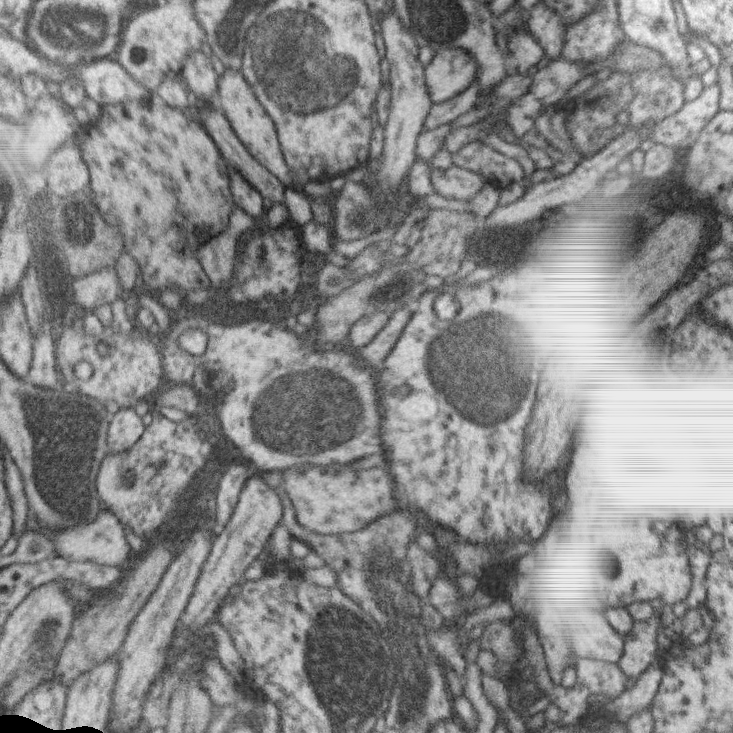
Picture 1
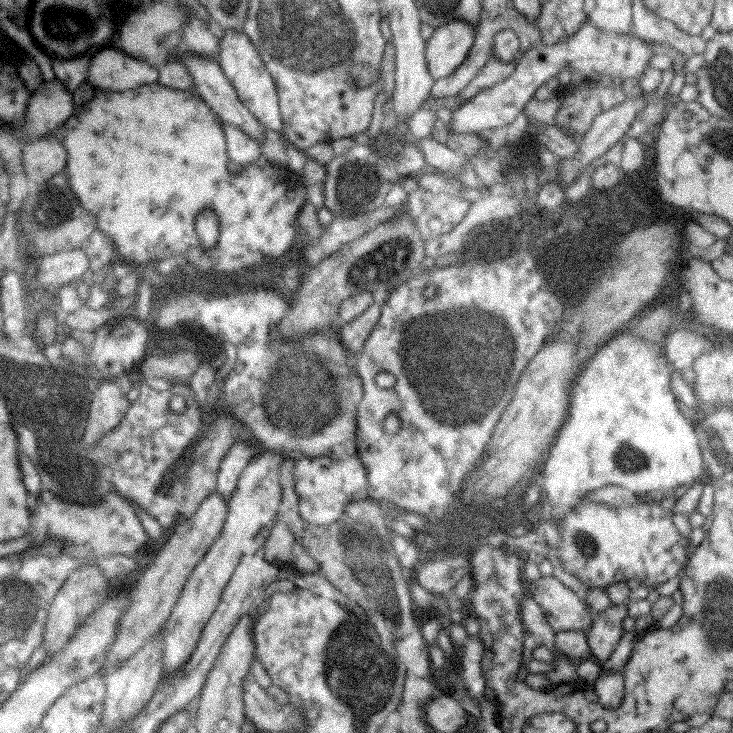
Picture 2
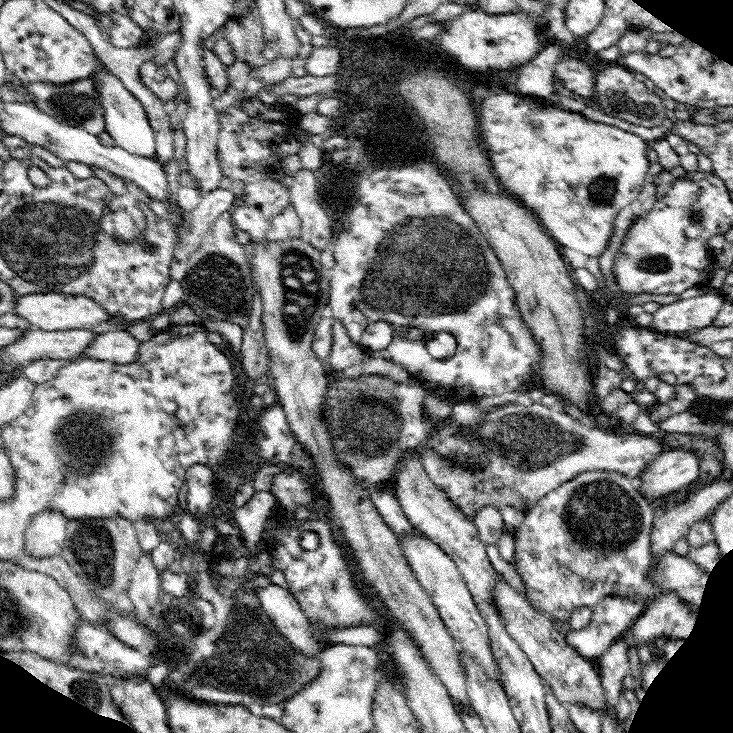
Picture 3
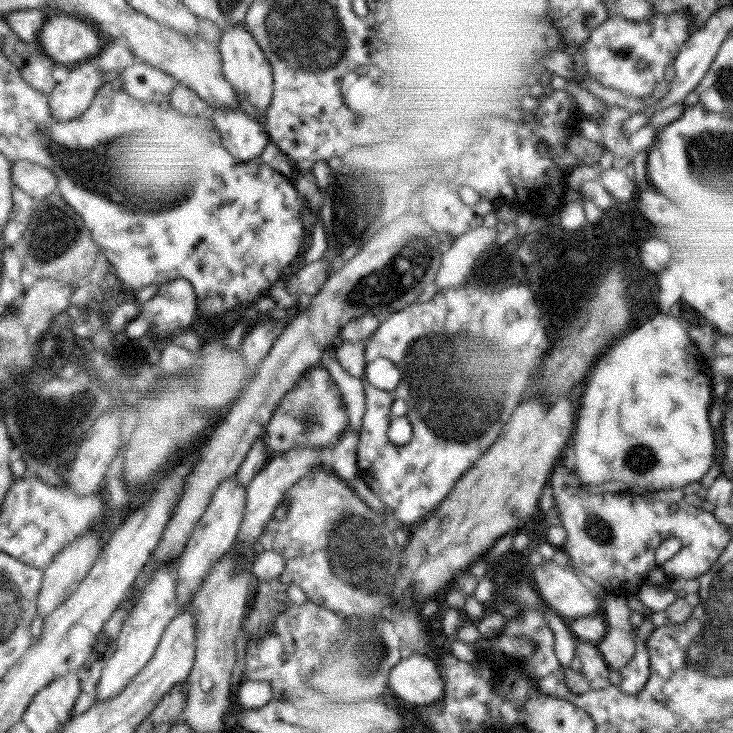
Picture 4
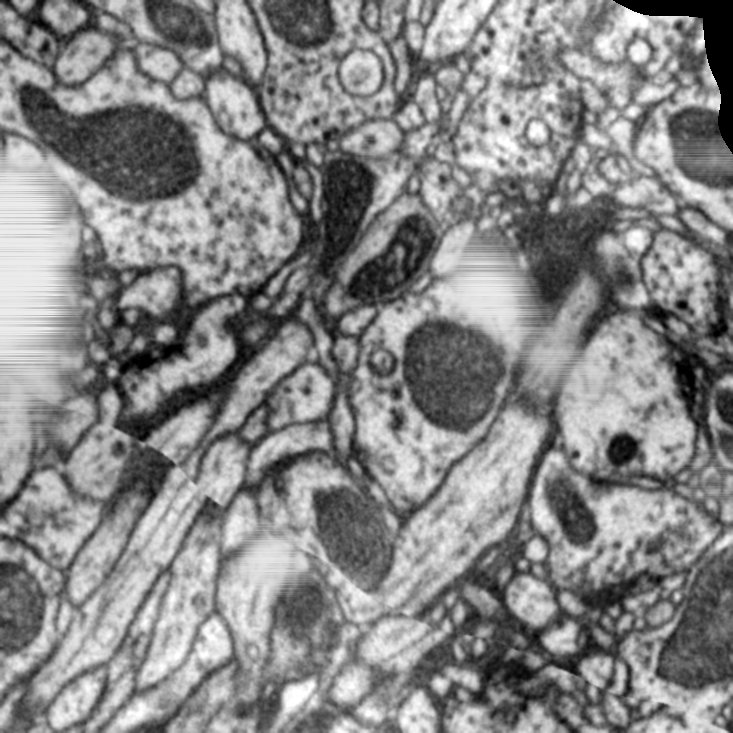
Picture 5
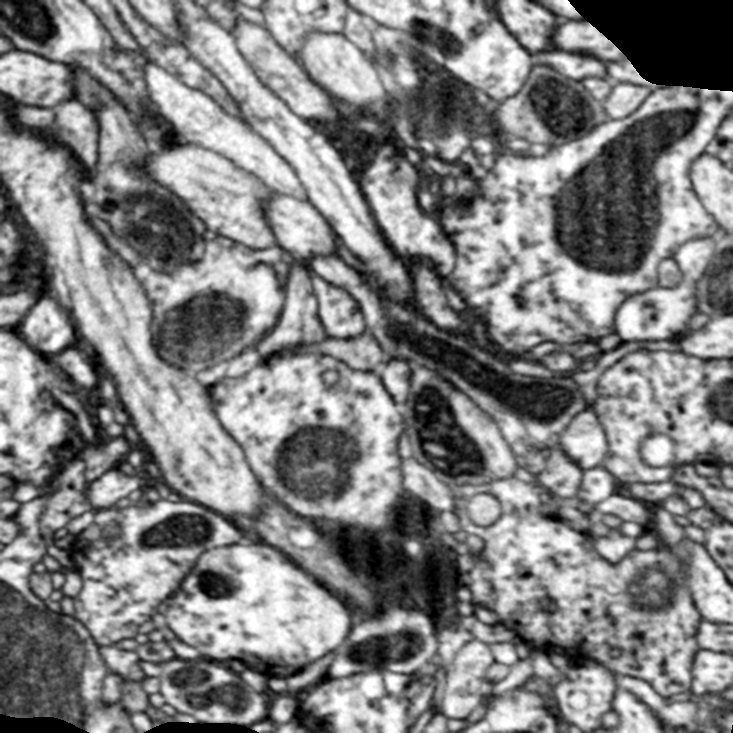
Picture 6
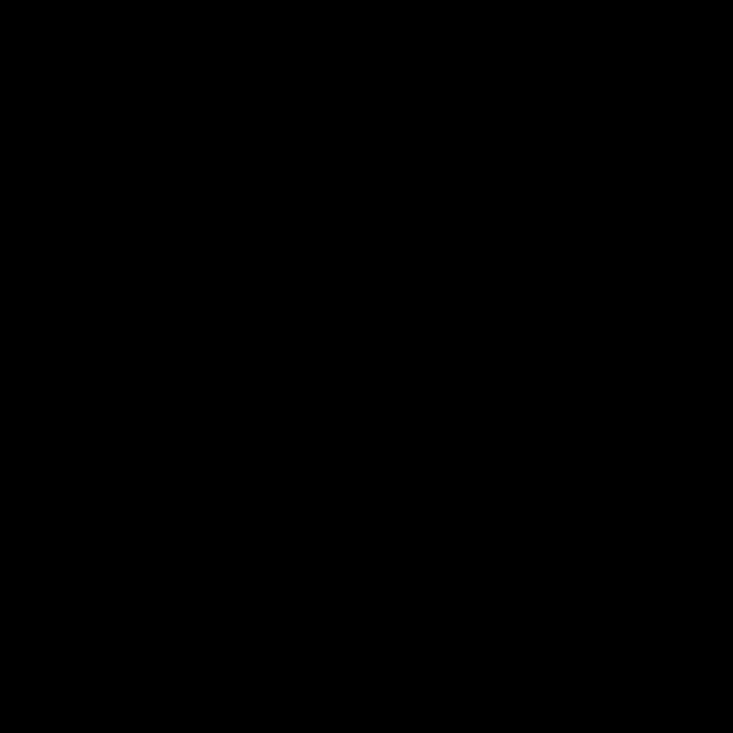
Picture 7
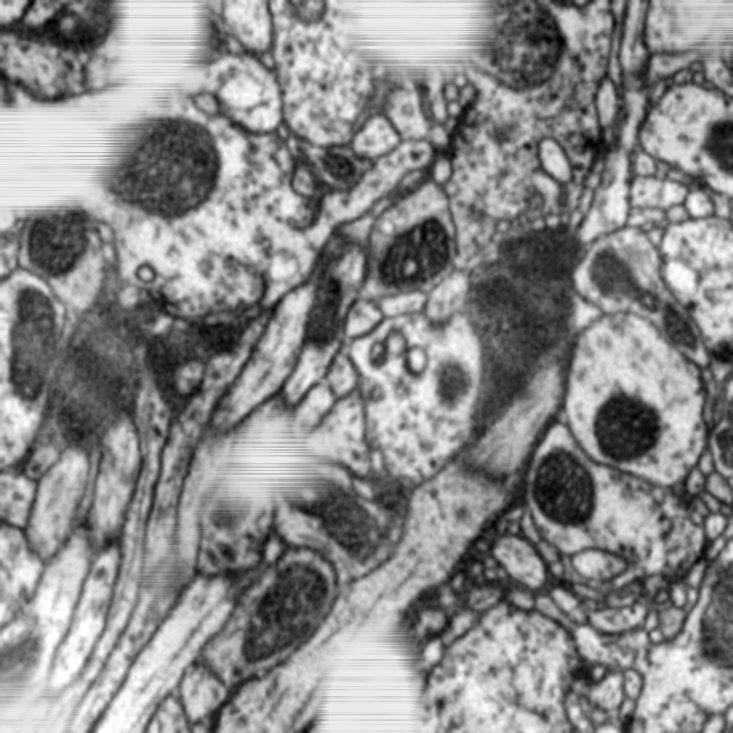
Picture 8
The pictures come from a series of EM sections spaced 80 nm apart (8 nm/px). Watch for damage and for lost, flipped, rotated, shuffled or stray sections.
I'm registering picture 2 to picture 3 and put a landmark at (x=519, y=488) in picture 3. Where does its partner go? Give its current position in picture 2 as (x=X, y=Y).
(x=316, y=559)

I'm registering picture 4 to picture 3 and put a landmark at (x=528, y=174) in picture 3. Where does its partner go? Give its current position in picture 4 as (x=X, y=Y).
(x=617, y=392)

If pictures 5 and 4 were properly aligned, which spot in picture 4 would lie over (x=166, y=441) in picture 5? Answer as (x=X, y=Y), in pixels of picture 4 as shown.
(x=179, y=467)

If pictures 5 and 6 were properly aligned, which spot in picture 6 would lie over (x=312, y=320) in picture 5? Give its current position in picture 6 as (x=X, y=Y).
(x=411, y=337)

